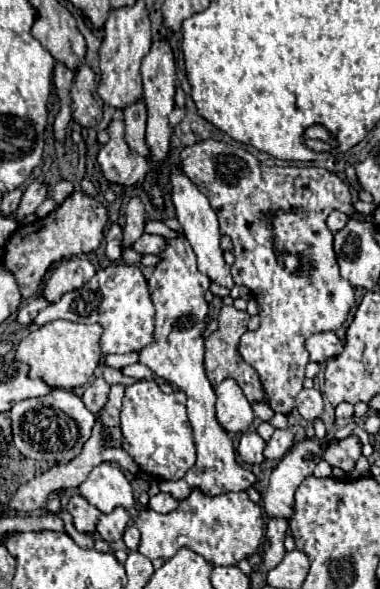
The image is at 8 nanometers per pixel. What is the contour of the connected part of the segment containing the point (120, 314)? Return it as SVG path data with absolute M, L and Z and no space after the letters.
M123 262L109 264L107 268L97 270L97 274L79 290L67 292L59 302L49 304L35 316L35 326L43 326L51 320L69 320L69 322L97 322L103 326L101 350L103 354L127 354L139 352L143 346L153 342L153 324L155 308L147 290L147 280L137 266Z

